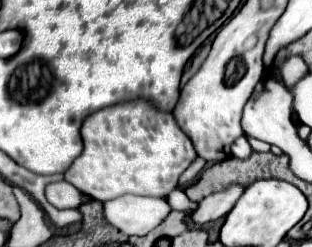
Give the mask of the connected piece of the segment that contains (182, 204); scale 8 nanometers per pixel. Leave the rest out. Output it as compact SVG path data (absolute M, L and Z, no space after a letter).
M174 189L174 191L166 197L166 201L168 201L168 205L170 205L172 209L178 209L178 211L186 211L186 209L194 211L198 207L198 203L190 201L190 199L184 195L182 189Z

